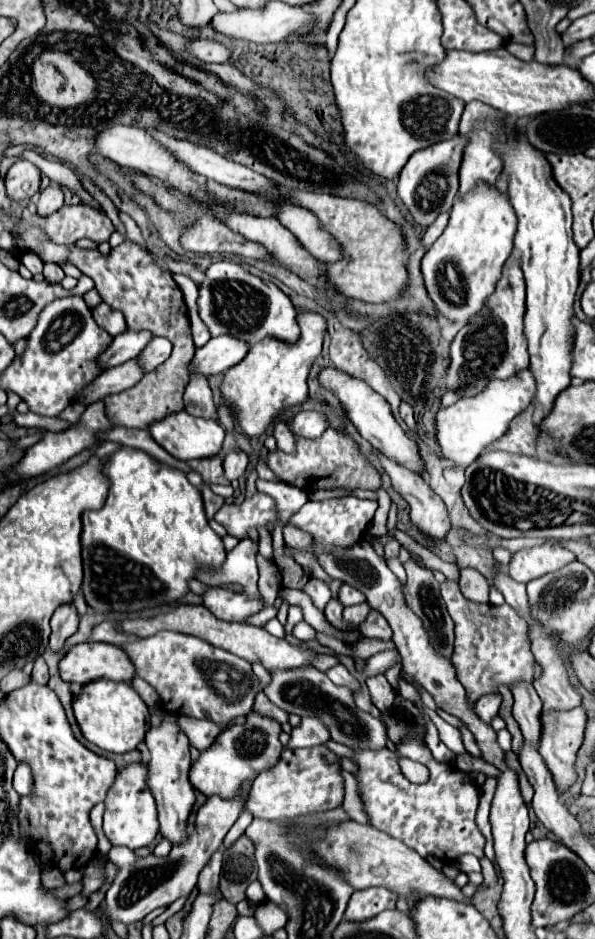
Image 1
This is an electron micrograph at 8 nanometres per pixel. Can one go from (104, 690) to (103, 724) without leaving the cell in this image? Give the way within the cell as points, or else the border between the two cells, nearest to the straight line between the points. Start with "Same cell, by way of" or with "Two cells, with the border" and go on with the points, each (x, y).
Same cell, by way of (106, 707)

